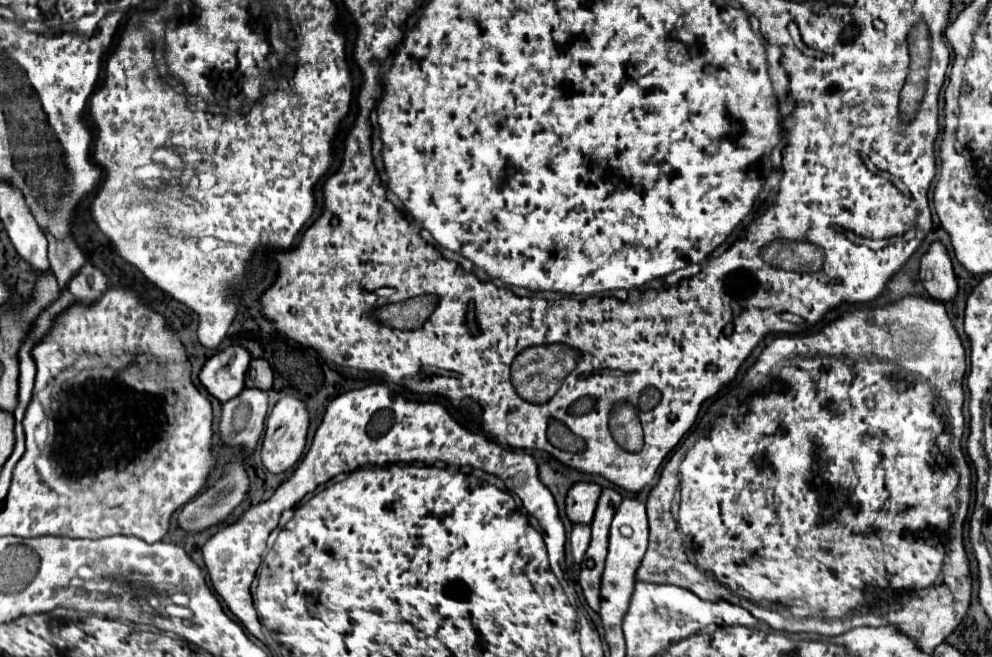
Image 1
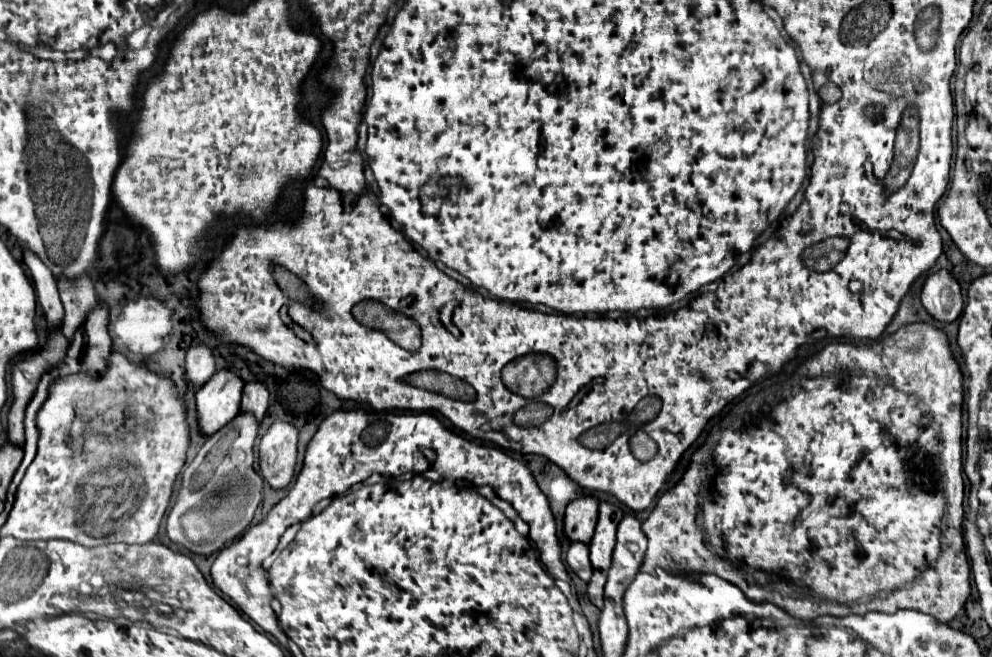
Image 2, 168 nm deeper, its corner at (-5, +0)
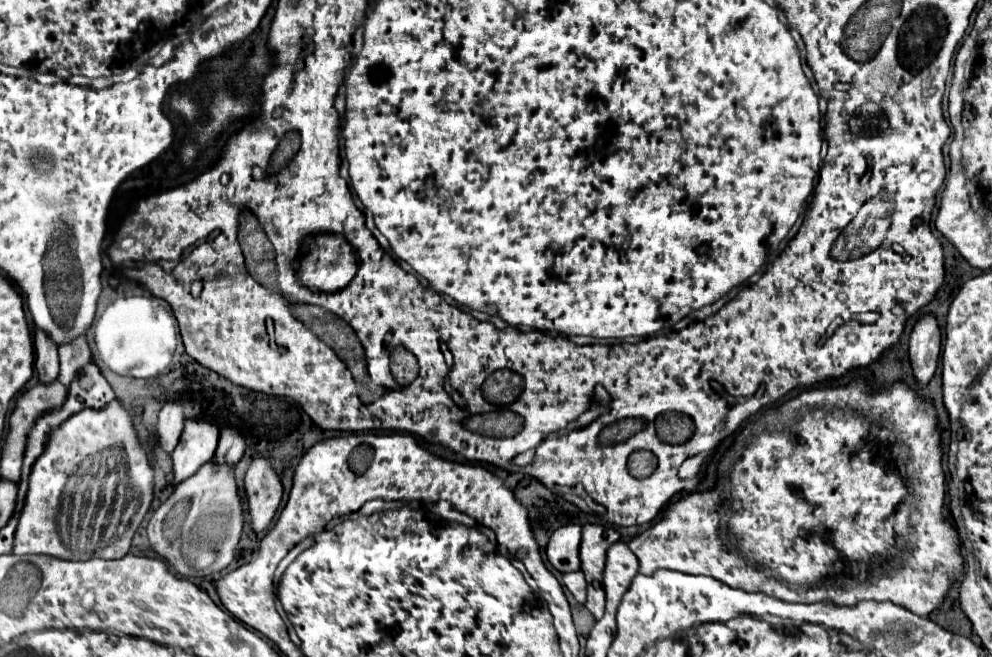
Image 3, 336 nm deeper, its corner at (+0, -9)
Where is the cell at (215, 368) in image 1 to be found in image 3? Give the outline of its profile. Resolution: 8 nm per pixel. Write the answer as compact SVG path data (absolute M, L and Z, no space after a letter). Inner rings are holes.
M188 420L176 450L172 452L174 486L194 476L204 462L214 458L220 432L208 420Z

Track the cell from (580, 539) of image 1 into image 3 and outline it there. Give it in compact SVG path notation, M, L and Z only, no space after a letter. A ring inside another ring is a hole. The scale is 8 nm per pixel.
M578 570L578 572L568 572L568 574L564 574L564 584L566 584L566 588L572 592L572 596L574 596L580 604L586 602L586 580L584 580L584 576L582 576L580 570Z

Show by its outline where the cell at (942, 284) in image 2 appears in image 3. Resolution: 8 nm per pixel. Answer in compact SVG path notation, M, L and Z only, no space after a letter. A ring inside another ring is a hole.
M924 316L910 336L910 364L920 386L928 386L940 354L940 330L934 316Z

